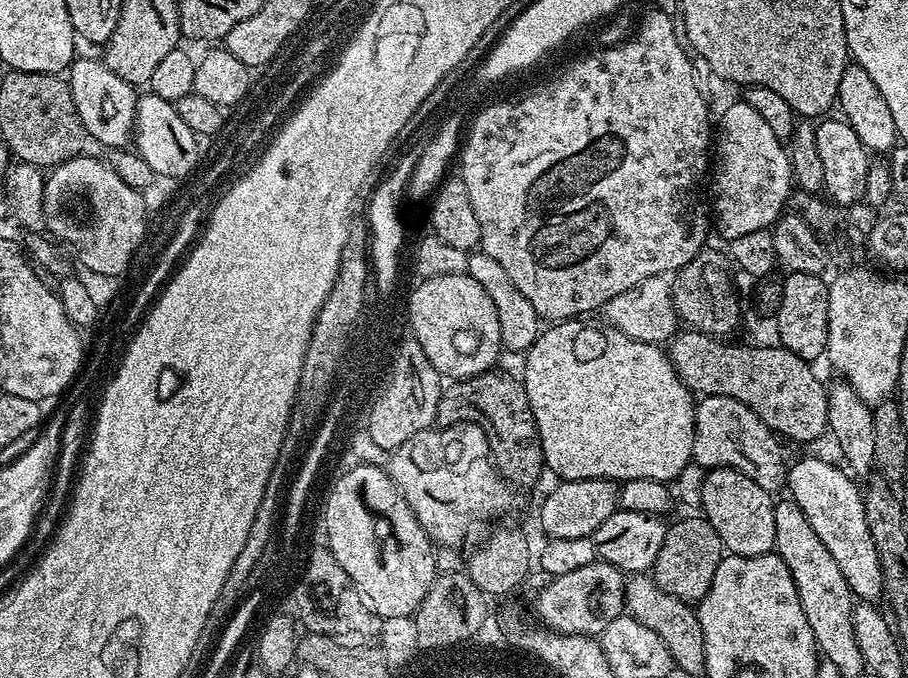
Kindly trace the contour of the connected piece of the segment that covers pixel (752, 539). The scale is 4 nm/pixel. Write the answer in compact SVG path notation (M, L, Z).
M714 468L703 473L704 481L700 484L700 504L705 520L714 526L718 538L722 538L725 549L733 556L761 556L773 551L776 546L776 531L774 530L774 510L776 505L773 497L758 482L746 478L733 468Z

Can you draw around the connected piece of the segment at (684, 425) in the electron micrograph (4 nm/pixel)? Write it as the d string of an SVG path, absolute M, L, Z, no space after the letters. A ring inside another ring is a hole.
M584 318L562 320L545 327L540 337L529 346L524 360L524 376L522 383L526 390L526 398L530 402L530 410L534 414L534 422L538 426L540 445L544 455L544 463L549 473L563 480L576 479L608 479L615 482L633 480L634 478L650 478L672 482L672 479L683 470L687 464L693 463L694 450L694 418L696 417L696 400L693 393L678 378L672 363L668 361L667 351L659 344L638 342L634 338L626 338L617 328L609 328L603 323L587 324Z

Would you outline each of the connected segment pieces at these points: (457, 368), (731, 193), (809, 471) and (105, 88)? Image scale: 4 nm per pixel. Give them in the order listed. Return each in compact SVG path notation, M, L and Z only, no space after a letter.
M467 272L442 274L438 278L420 280L417 285L406 298L412 302L411 318L425 346L426 357L432 357L434 370L452 382L493 371L497 367L496 359L502 353L502 345L498 310L494 310L490 294L486 294L486 290L482 290Z
M737 102L721 114L718 140L719 136L720 161L714 164L714 228L731 242L756 230L771 229L787 209L784 207L789 207L794 177L787 147L774 138L774 130L748 104Z
M808 456L787 469L786 488L792 491L789 492L791 499L795 500L802 514L810 518L810 526L814 526L818 538L826 542L826 550L830 550L834 562L838 562L853 597L864 602L876 602L884 595L883 574L878 551L866 524L862 488L843 467L840 468L835 468L828 460Z
M81 58L73 59L70 65L70 83L72 85L72 97L74 98L74 106L78 110L78 118L82 118L82 126L85 133L89 137L92 136L100 144L105 144L105 149L113 148L128 148L130 141L134 136L136 126L136 101L138 92L133 85L126 83L122 78L118 78L112 70L105 64L103 59L96 60L80 60Z

